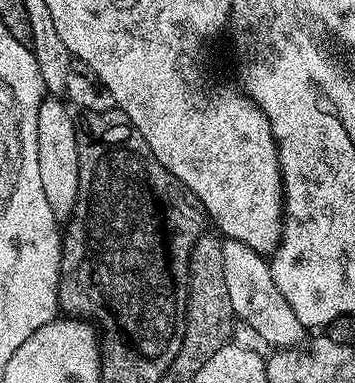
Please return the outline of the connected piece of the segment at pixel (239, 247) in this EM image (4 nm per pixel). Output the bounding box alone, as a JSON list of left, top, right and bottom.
[221,239,305,346]

